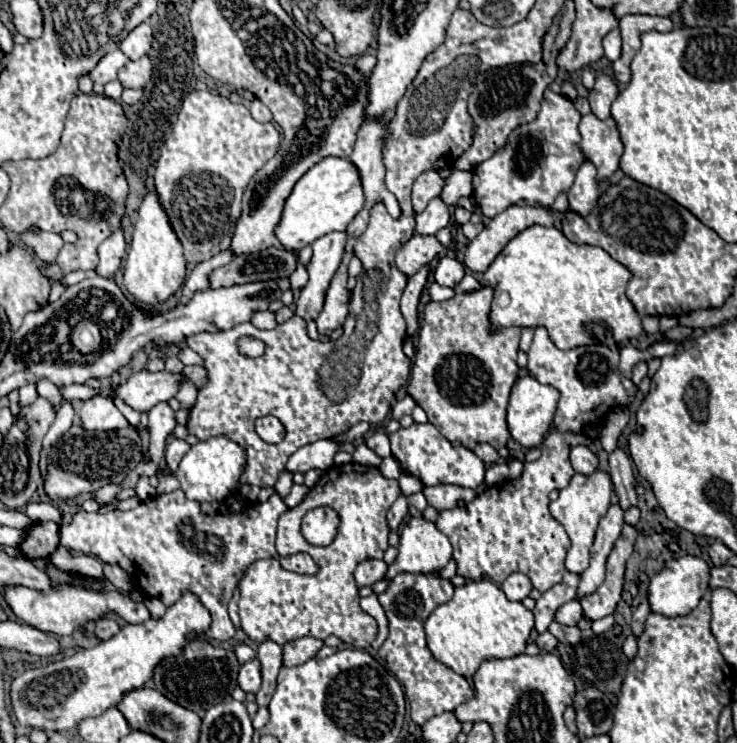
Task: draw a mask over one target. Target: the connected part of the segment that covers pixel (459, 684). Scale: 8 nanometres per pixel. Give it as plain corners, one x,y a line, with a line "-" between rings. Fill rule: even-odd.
401,572
391,580
387,592
379,594
379,602
389,618
389,638
379,648
379,656
387,662
389,670
405,686
405,696
411,708
411,720
419,726
437,714
453,712
459,704
473,698
473,688
469,686
469,682
463,676
455,674
445,664
441,664
439,660
435,660
425,644
423,622
433,612
433,608
445,604
453,596
453,588
455,586
451,584
451,580
441,578
437,572
431,574

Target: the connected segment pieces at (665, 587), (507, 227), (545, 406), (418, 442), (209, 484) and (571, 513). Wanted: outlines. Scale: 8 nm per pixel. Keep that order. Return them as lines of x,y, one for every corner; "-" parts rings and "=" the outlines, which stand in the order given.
683,556
683,558
673,558
665,562
663,570
655,574
655,578
649,584
649,606
653,612
665,614
665,616
681,616
693,610
693,606
699,604
699,600
705,596
709,590
709,566
703,558
699,556
=
509,206
505,212
491,218
483,232
469,242
465,266
473,272
485,272
509,240
535,224
553,226
551,212
543,206
=
521,374
517,382
513,384
511,396
509,396
509,406
507,406
507,424
511,438
517,440
525,448
537,448
545,440
551,424
553,424
553,414
557,408
557,390
553,386
541,384
535,376
531,374
=
413,424
389,434
393,456
399,460
403,472
417,476
425,486
455,484
463,488
477,488
485,476
485,464
469,448
453,446
433,424
=
209,438
205,442
199,442
191,446
191,450
183,456
175,476
181,484
181,490
191,500
219,500
225,498
229,492
235,492
239,488
239,476
245,466
245,452
235,442
229,442
227,438
=
597,470
597,474
593,474
593,478
585,478
583,474
575,474
569,482
569,486
565,486
563,490
559,490
557,498
549,504
551,516
565,528
569,540
571,540
571,548
567,552
565,558
565,568
569,572
575,574
583,574
589,566
589,550
595,538
595,530
599,520
605,516
609,504
611,504
611,494
613,494
613,484
607,472

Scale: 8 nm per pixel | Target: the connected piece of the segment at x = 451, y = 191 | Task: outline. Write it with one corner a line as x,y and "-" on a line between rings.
453,170
453,174
445,182
447,184
445,184
440,197
449,206
453,206
461,196
471,196
471,192
473,192
473,188
471,188
471,172

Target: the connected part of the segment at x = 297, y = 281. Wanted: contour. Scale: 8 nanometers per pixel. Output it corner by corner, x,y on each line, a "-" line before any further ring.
297,260
297,270
293,272
291,286
293,286
293,290
295,290
295,288
303,288
305,282
307,282
307,270
305,270
305,266
301,264
301,260

